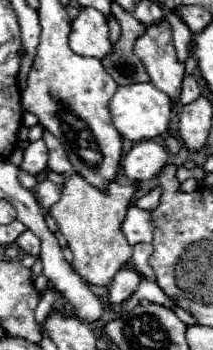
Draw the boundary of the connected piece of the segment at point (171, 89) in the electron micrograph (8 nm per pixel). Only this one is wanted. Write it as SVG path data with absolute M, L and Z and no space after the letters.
M163 17L161 21L145 27L145 33L137 37L133 51L143 61L153 85L165 91L171 101L177 101L181 93L185 65L177 61L171 35L173 29Z

